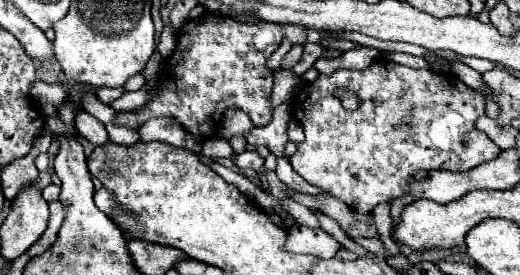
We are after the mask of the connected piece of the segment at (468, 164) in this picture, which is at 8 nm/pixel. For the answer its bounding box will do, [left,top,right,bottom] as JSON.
[289,61,501,213]

